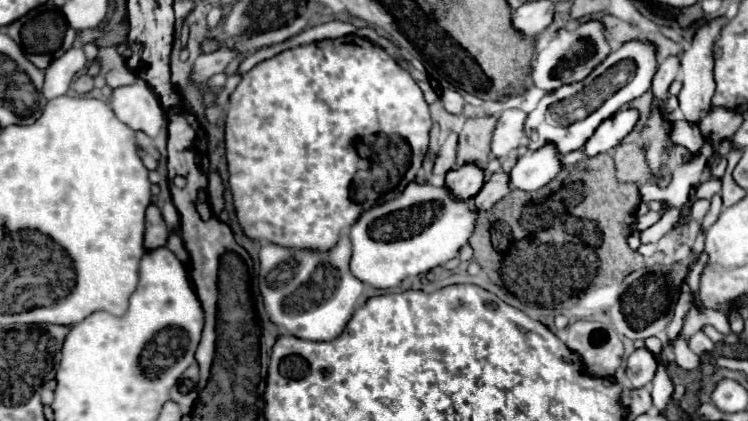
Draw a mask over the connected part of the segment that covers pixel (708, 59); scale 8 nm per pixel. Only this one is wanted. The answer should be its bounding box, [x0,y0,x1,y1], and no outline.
[677,17,725,123]

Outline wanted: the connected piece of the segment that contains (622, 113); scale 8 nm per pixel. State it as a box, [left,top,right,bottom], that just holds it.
[583,107,641,155]

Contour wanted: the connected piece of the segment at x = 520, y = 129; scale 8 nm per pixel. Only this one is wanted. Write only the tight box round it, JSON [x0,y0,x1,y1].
[491,109,527,159]

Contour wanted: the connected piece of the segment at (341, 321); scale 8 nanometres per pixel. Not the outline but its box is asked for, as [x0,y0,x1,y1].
[259,233,365,341]

